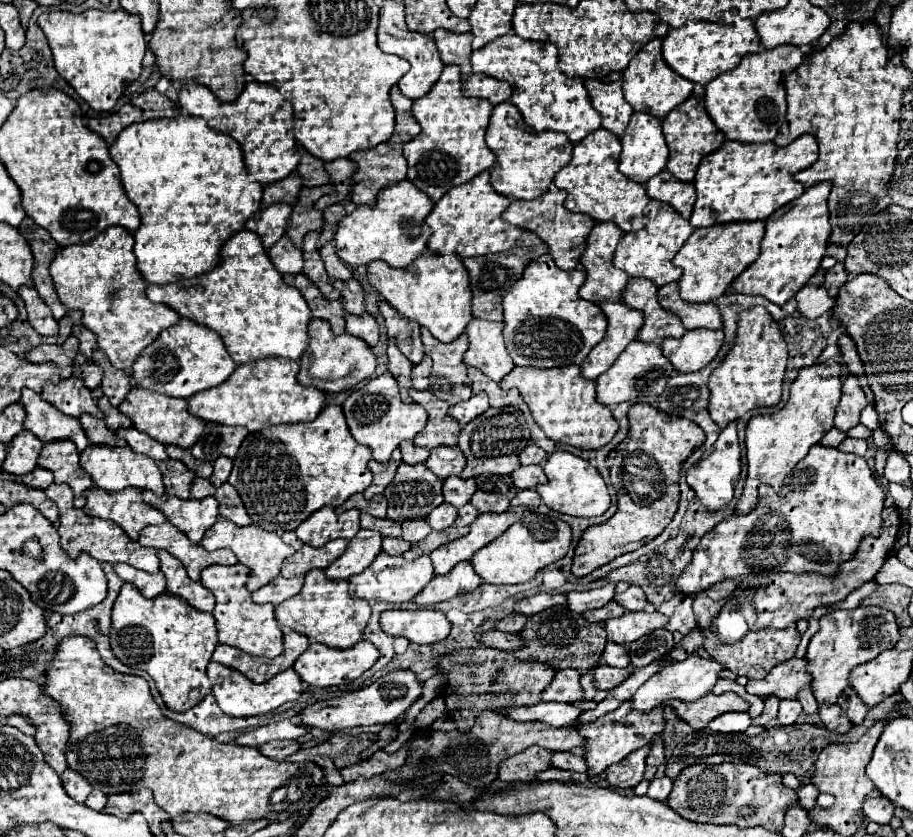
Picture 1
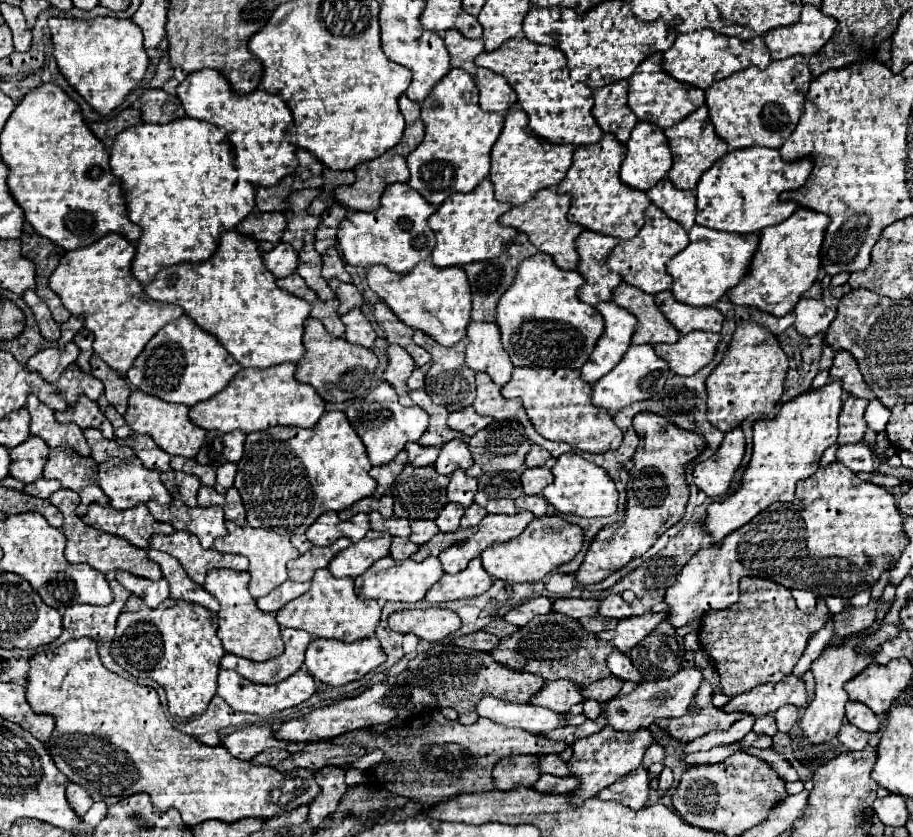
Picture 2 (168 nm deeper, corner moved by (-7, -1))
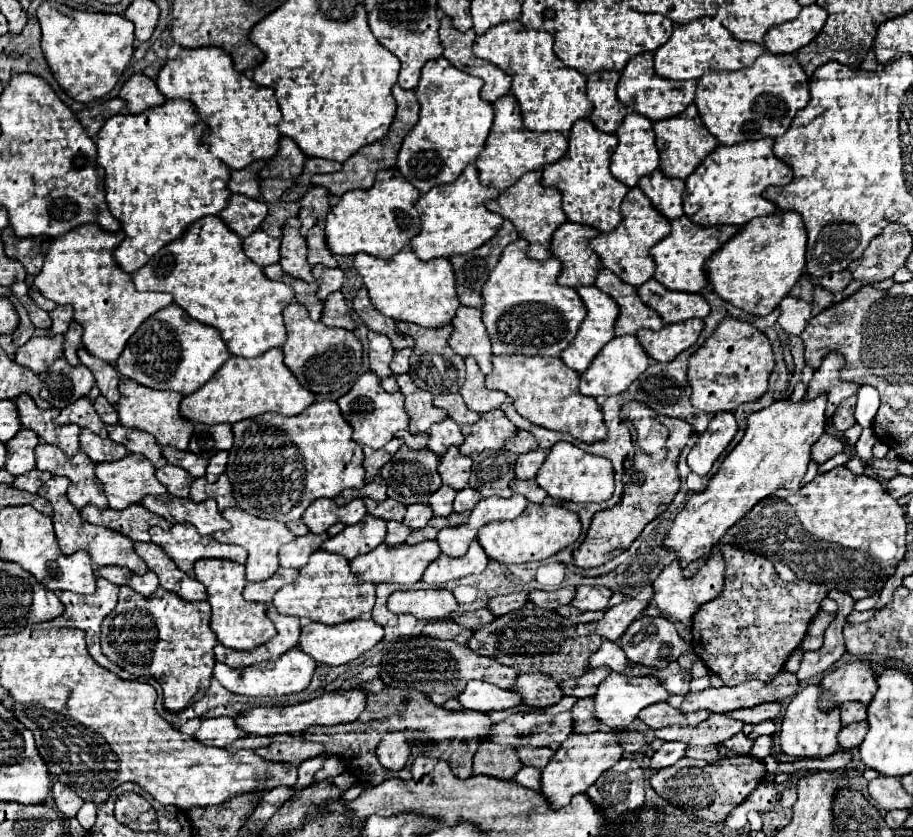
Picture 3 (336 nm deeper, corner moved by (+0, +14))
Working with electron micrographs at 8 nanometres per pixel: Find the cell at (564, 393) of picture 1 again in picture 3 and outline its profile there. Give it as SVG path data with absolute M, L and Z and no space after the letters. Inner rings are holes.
M499 355L493 357L491 363L493 371L485 377L485 387L509 395L513 399L515 411L533 425L569 433L583 443L597 443L607 435L601 407L595 399L583 397L579 393L579 373L569 369L559 357Z

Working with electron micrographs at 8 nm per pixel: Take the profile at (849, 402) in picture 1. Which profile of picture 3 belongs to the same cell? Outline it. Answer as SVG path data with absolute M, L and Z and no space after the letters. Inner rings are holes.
M849 397L849 399L841 401L839 409L835 411L835 415L833 415L833 419L831 419L833 427L835 427L837 431L841 431L841 433L847 431L849 427L853 427L853 425L857 423L853 411L855 411L855 397Z

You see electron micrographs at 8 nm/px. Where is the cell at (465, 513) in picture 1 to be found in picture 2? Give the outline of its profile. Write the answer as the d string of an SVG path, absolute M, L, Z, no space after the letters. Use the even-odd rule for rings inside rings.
M474 502L470 508L466 508L466 512L464 512L464 516L462 516L462 528L476 526L486 514L488 514L488 512L486 512L482 506L478 506L478 504Z

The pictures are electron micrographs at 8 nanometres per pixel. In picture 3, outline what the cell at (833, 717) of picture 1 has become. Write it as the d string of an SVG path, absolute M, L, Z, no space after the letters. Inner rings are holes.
M867 721L849 725L849 727L843 727L841 733L839 733L839 745L845 747L845 749L855 749L855 747L859 747L859 745L863 743L863 739L865 739L867 729L869 729Z

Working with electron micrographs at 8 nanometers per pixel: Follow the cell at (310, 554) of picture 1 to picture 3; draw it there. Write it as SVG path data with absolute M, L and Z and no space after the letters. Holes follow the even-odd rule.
M335 523L335 525L329 527L325 533L319 533L319 535L307 533L307 535L303 535L303 537L297 537L295 541L283 545L283 547L279 549L279 563L281 563L281 567L301 569L301 567L309 561L309 555L315 553L325 539L337 535L337 533L343 531L343 529L345 529L345 525Z

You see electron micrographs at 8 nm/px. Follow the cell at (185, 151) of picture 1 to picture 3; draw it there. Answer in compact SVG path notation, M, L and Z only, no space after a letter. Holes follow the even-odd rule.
M167 99L165 105L151 107L139 115L119 113L111 117L97 133L97 161L105 169L105 201L125 233L125 239L113 251L115 263L123 271L135 273L161 247L181 237L193 221L205 215L217 215L223 211L223 205L227 205L231 197L227 193L229 171L221 161L215 161L209 155L209 149L203 143L203 133L205 129L195 107L191 101L183 99Z

